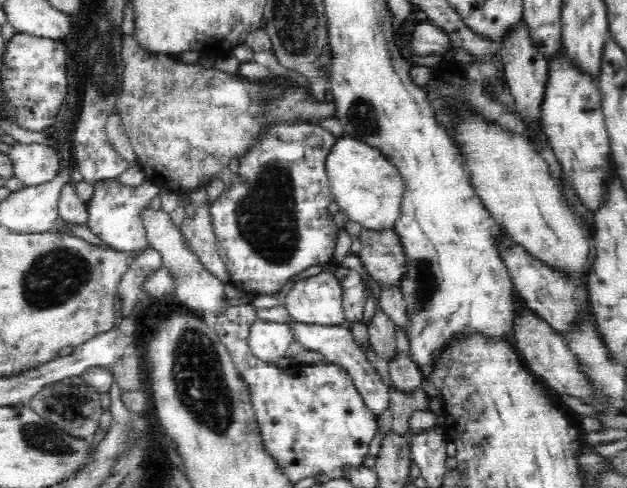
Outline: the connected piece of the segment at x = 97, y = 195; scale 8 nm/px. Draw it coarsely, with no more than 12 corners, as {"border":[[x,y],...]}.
{"border":[[96,181],[86,228],[118,252],[148,247],[141,214],[161,188]]}

